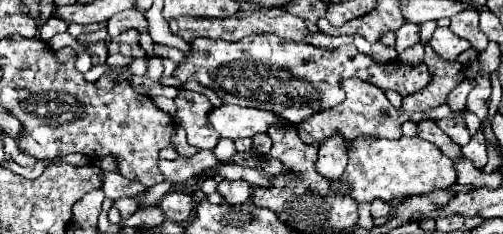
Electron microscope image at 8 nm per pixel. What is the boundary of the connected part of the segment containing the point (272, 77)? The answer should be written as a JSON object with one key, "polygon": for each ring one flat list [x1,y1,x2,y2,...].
{"polygon":[[257,34,247,36,239,42,227,42,221,38,195,38,191,42,191,48,193,52,185,58,185,64,173,72,175,78,179,78,181,82,199,80,203,86,215,90,223,102,271,110,291,122,301,122,309,118,309,114,341,102,341,78,357,76,365,82,373,82,381,90,397,90,401,96,419,92,423,90,423,86,429,84,429,70,425,64,379,64,373,62,369,56,357,52,353,44,327,50,303,42,283,40,275,34]]}

